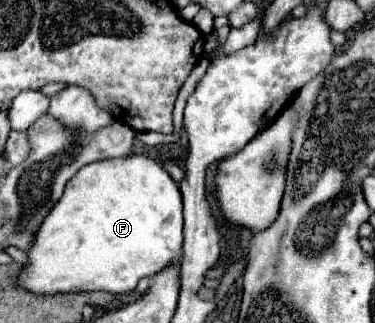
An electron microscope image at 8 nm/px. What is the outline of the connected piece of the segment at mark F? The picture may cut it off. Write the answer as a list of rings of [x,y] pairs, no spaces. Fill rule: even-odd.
[[[147,155],[105,159],[85,165],[67,183],[63,197],[45,217],[33,245],[27,251],[29,265],[19,277],[19,285],[37,295],[81,293],[81,291],[133,291],[139,279],[151,277],[181,261],[183,255],[183,203],[179,185],[163,169],[161,161]]]

